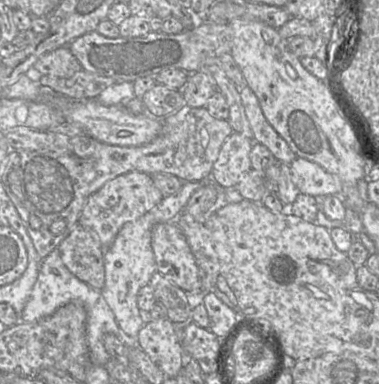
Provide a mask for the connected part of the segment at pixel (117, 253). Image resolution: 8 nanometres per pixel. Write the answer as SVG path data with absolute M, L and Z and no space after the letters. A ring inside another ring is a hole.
M206 181L184 182L178 192L164 197L156 207L139 219L126 223L113 243L105 249L105 284L100 291L113 311L119 328L131 338L136 338L146 323L146 314L138 308L138 292L142 287L148 285L152 276L157 272L151 245L152 229L159 223L174 222L187 204L191 194L205 184L207 184Z

